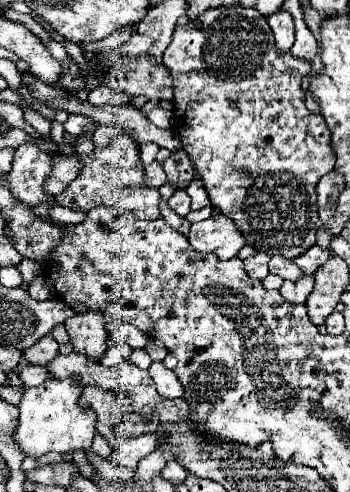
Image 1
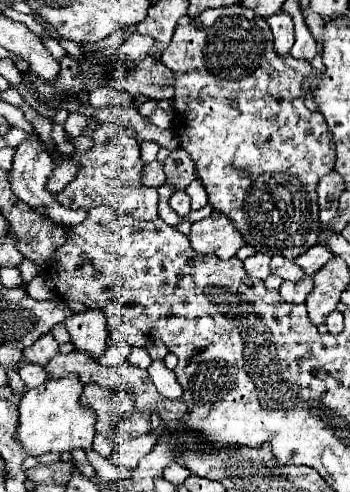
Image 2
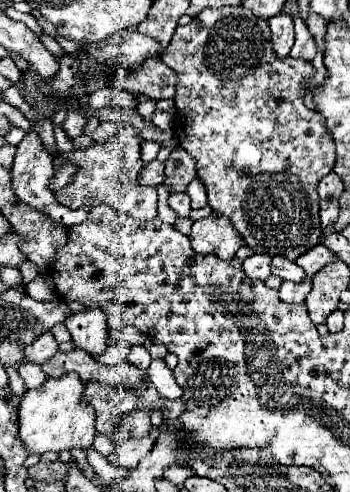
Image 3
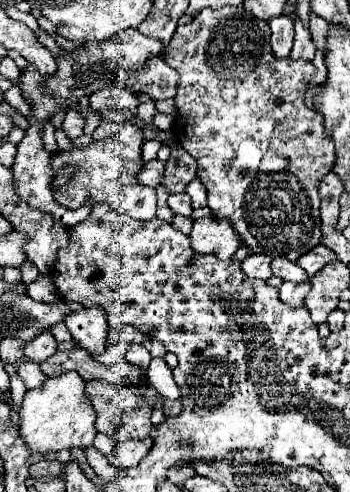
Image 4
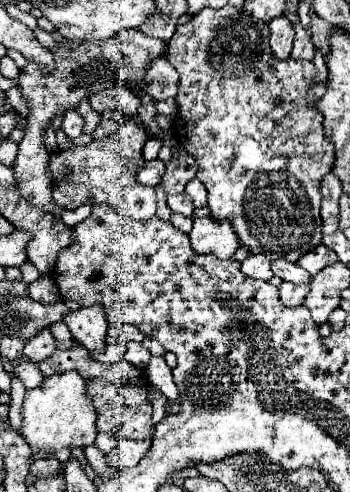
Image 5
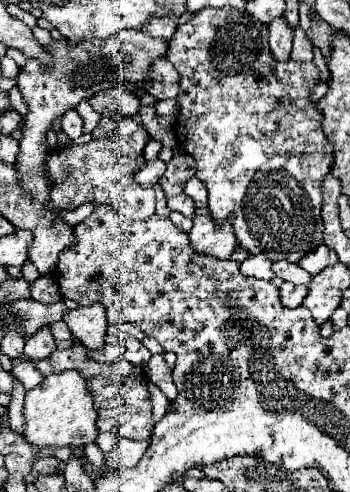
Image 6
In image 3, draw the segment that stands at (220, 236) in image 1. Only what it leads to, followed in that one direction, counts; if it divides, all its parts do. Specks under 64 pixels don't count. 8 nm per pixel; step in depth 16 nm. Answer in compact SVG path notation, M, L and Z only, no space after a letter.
M208 216L192 224L192 248L200 254L216 254L220 260L230 260L240 246L242 236L224 216Z

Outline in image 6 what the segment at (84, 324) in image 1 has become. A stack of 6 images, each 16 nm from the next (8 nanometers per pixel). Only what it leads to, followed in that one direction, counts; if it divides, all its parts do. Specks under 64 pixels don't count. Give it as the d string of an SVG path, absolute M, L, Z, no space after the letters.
M102 304L80 306L78 310L70 310L64 314L64 322L68 324L72 336L88 350L102 350L106 336L106 312Z

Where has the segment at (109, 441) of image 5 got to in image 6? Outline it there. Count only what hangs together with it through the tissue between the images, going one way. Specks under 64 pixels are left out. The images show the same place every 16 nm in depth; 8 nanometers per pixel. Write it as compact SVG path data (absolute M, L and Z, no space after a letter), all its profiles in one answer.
M100 432L98 434L98 438L96 438L96 444L98 444L98 448L106 454L106 452L110 452L114 446L116 446L116 442L118 442L118 436L116 434L104 434L104 432Z

